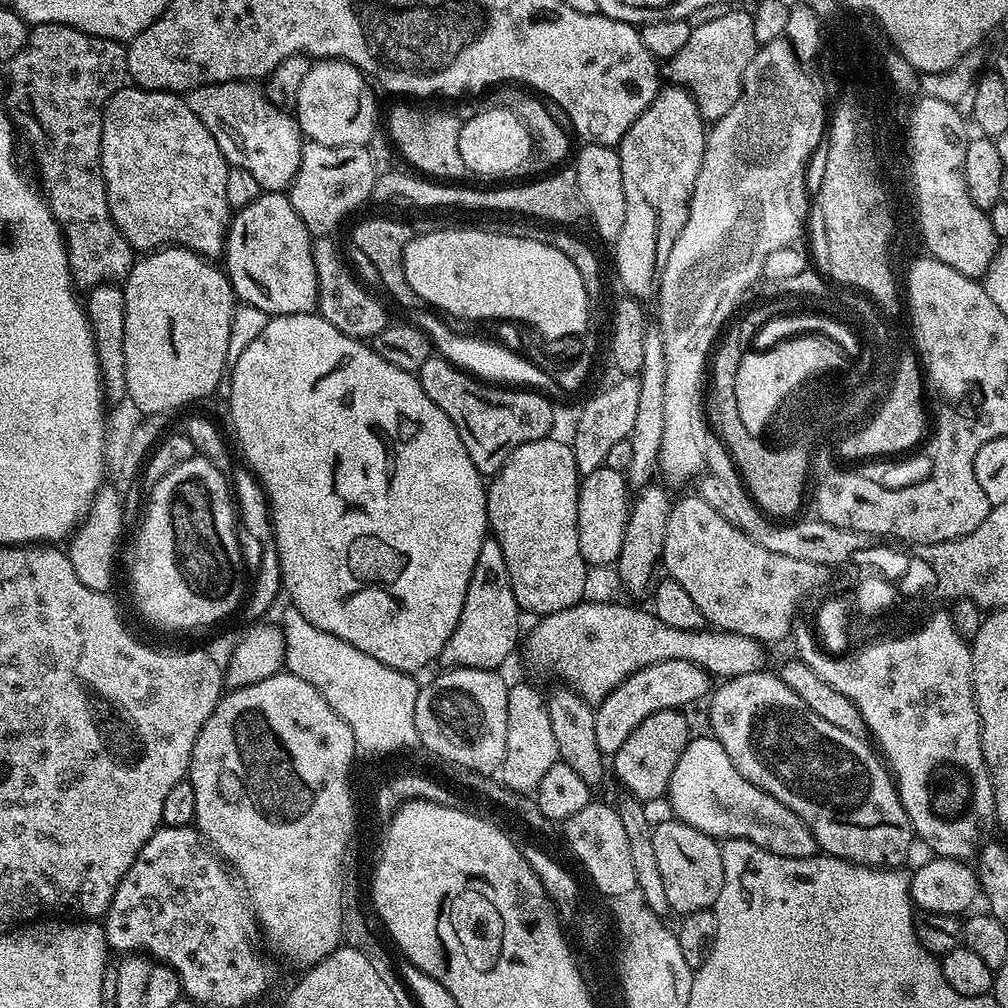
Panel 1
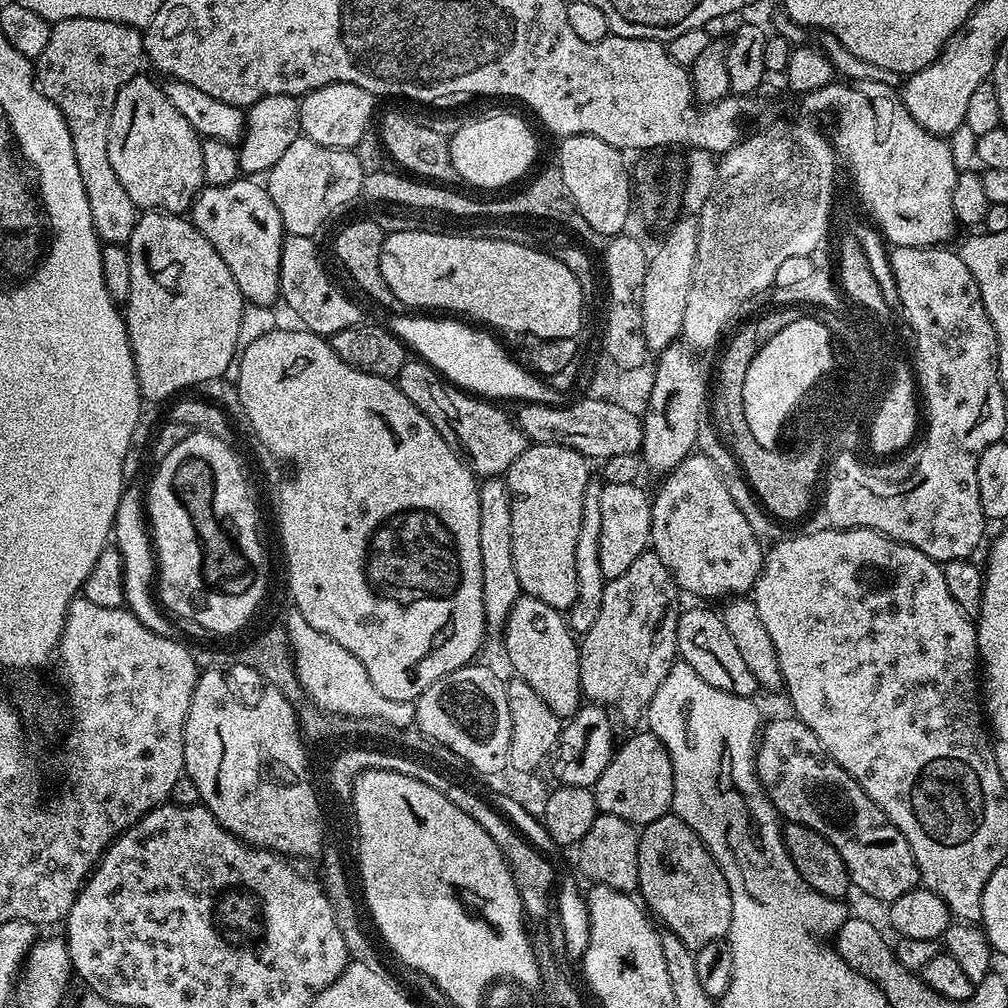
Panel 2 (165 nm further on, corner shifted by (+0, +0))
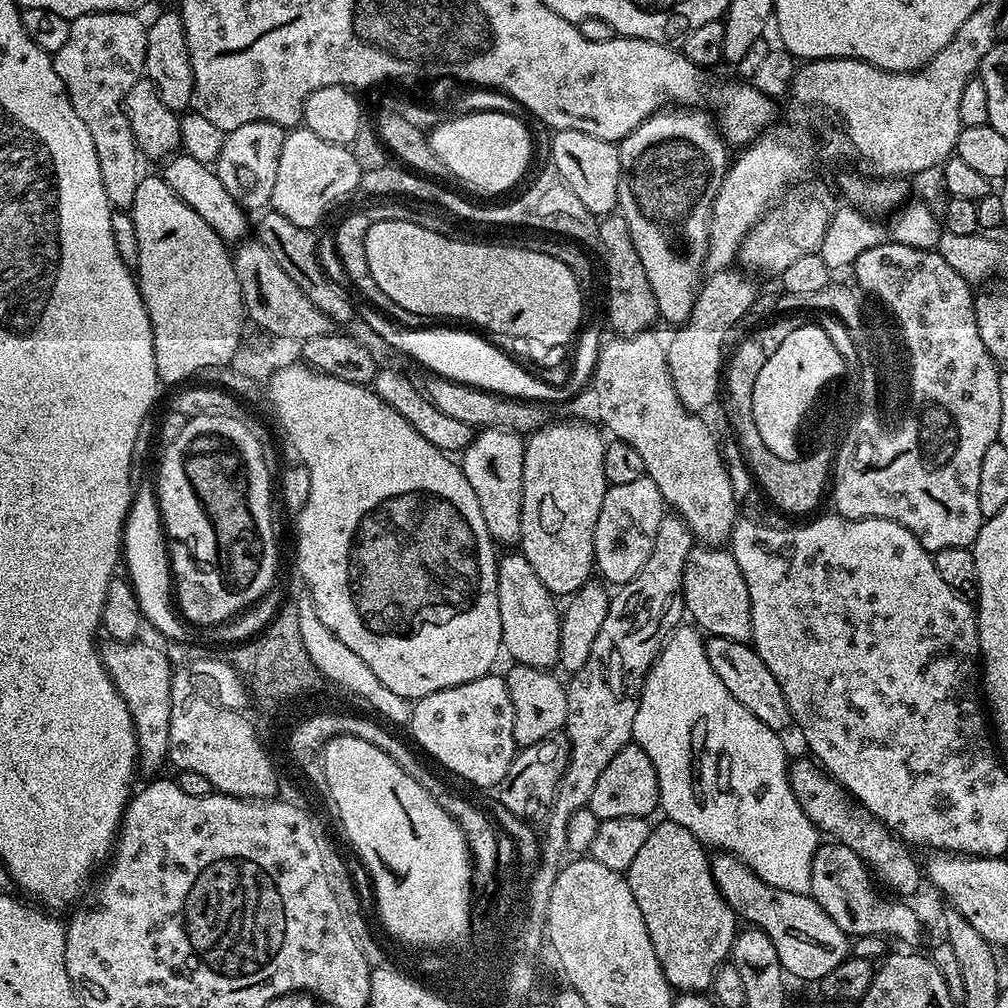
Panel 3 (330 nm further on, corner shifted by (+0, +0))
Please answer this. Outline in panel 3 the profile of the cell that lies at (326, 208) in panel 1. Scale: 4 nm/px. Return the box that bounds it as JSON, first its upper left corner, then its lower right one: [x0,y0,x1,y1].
[270,126,361,229]

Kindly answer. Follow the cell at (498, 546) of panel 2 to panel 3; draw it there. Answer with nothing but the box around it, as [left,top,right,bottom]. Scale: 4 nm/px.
[462,428,525,545]

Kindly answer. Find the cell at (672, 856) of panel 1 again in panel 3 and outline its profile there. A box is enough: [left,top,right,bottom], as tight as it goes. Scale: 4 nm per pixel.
[626,819,738,993]

